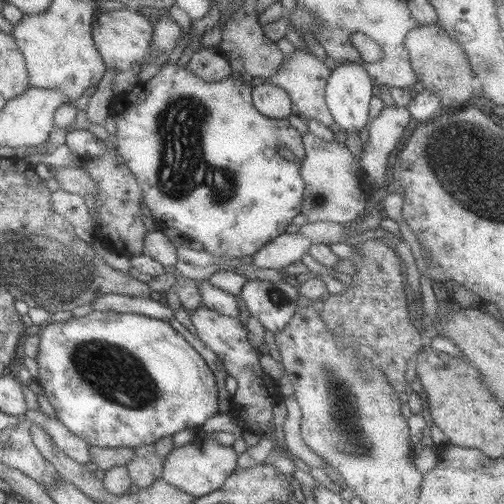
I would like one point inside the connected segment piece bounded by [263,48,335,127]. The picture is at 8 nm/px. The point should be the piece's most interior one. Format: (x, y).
(303, 76)

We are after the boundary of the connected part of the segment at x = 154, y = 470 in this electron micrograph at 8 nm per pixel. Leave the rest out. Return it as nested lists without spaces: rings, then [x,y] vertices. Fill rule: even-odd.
[[[145,444],[133,449],[133,459],[125,464],[134,489],[148,488],[163,473],[163,461],[156,453],[154,444]]]

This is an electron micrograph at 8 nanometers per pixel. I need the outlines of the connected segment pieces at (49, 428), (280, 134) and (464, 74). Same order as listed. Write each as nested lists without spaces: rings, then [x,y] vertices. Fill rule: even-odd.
[[[28,409],[26,414],[28,423],[41,426],[56,443],[56,446],[60,448],[62,452],[65,452],[72,460],[76,460],[80,464],[86,464],[91,458],[88,449],[91,446],[82,440],[79,436],[76,436],[67,426],[64,424],[57,424],[56,421],[48,414],[44,414],[41,410]]]
[[[185,62],[177,64],[165,64],[157,75],[149,81],[140,82],[130,92],[126,91],[116,98],[112,104],[112,115],[116,122],[117,130],[116,148],[130,172],[136,178],[142,191],[144,203],[152,211],[152,218],[157,222],[164,222],[168,228],[176,228],[187,240],[200,241],[205,250],[219,257],[241,258],[246,255],[253,255],[263,246],[272,242],[274,238],[285,232],[286,227],[294,217],[302,212],[302,196],[304,196],[304,179],[300,175],[300,164],[306,158],[303,138],[295,127],[290,125],[288,119],[270,119],[265,117],[254,105],[251,97],[255,81],[243,75],[231,75],[220,82],[206,82],[194,76],[186,67]],[[286,147],[294,156],[295,161],[286,160],[280,149]]]
[[[439,22],[412,27],[405,36],[405,47],[417,80],[426,89],[440,95],[444,110],[468,104],[468,100],[476,92],[472,87],[475,74],[462,45]]]

